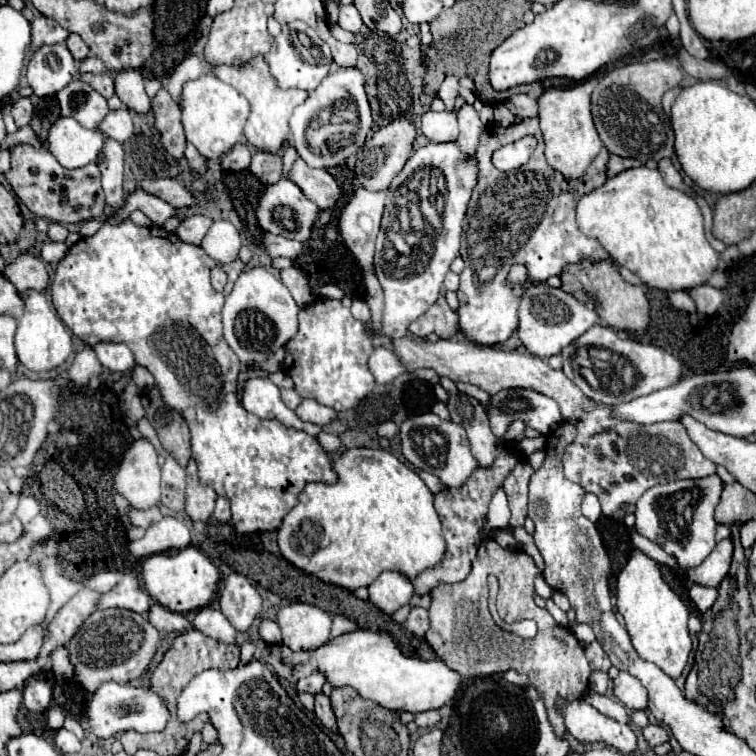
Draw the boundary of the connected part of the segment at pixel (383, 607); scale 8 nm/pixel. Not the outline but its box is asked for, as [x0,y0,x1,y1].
[369,572,413,614]

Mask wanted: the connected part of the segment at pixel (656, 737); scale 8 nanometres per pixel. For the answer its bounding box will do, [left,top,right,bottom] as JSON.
[643,724,669,746]

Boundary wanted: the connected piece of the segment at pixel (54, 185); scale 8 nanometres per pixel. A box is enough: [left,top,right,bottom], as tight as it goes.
[5,144,105,224]

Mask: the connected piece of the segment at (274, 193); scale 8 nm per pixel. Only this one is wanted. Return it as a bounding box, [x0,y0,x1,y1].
[257,178,319,242]

